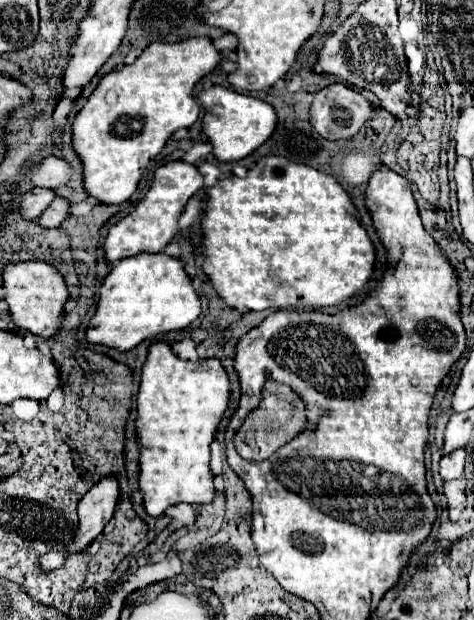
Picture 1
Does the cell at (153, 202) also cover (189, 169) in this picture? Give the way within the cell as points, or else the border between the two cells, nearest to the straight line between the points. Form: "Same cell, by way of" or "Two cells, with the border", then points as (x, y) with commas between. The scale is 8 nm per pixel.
Same cell, by way of (152, 200), (178, 191), (186, 181)

